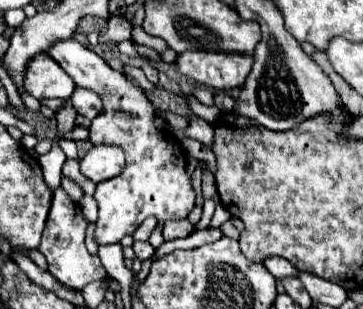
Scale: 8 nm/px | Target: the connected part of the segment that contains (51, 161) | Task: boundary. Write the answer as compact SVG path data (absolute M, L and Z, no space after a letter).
M52 146L52 150L44 156L40 156L38 162L42 166L42 174L44 174L46 184L50 186L50 190L56 190L60 186L60 180L62 180L62 166L66 162L64 152L58 146Z

